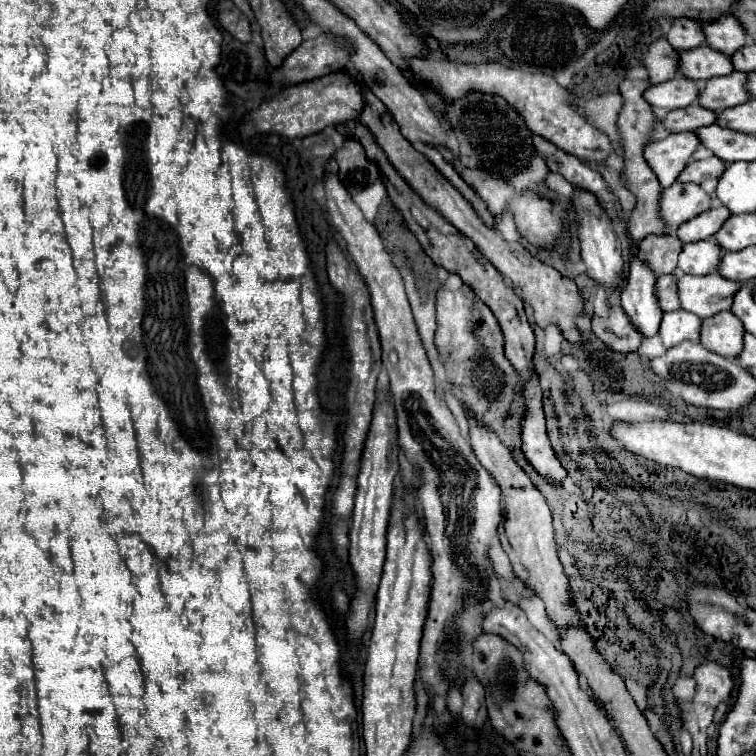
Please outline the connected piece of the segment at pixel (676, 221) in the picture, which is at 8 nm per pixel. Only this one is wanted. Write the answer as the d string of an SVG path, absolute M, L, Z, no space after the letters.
M677 181L661 195L661 217L669 225L665 233L673 233L683 221L701 215L711 207L711 195L697 183Z

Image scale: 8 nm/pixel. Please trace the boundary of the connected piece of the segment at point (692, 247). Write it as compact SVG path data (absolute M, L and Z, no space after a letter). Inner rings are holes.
M713 241L687 243L679 255L679 269L689 275L709 275L721 263L721 249Z

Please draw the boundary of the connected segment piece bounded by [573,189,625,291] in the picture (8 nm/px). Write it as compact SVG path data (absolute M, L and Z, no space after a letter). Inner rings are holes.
M575 189L575 197L573 197L575 209L577 209L577 219L579 219L579 241L581 241L581 259L587 267L587 275L601 287L605 287L607 291L617 289L623 285L623 241L621 237L615 233L611 219L607 217L607 213L601 209L601 205L597 203L597 199L587 193L587 191L579 191ZM585 209L591 211L591 217L585 215Z

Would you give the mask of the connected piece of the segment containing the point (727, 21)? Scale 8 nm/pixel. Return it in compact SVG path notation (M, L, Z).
M723 15L715 21L705 21L703 33L707 35L709 47L713 47L725 55L737 53L737 49L741 49L747 43L745 29L739 25L739 21L733 15L731 17Z

